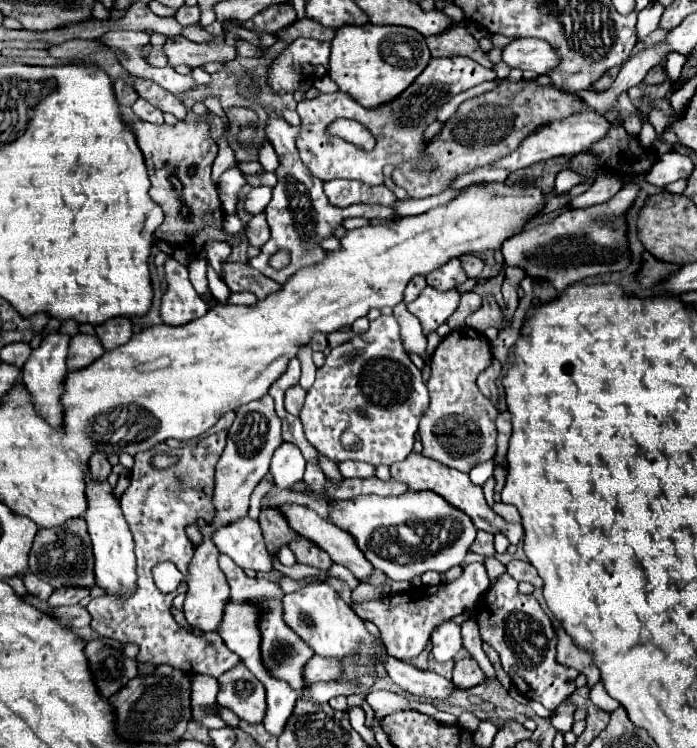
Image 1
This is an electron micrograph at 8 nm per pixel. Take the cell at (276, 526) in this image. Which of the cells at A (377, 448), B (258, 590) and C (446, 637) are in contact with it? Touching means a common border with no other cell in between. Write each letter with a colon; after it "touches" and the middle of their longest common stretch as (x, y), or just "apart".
A: apart
B: apart
C: apart

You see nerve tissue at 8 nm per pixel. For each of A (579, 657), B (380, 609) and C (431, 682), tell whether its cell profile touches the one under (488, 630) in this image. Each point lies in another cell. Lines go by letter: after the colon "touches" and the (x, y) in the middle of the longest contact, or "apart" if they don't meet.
A: touches (556, 654)
B: touches (482, 597)
C: apart

